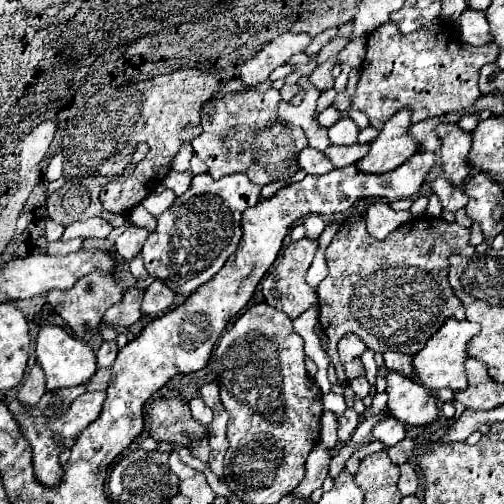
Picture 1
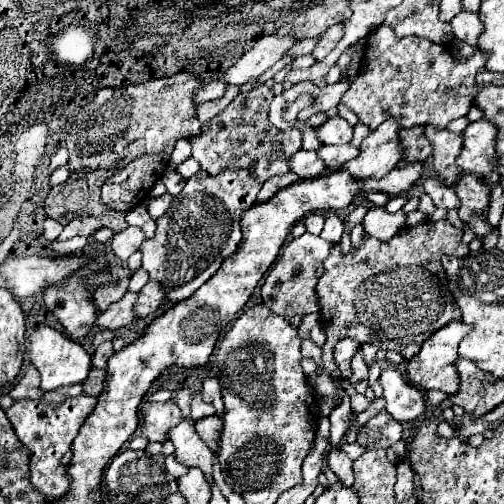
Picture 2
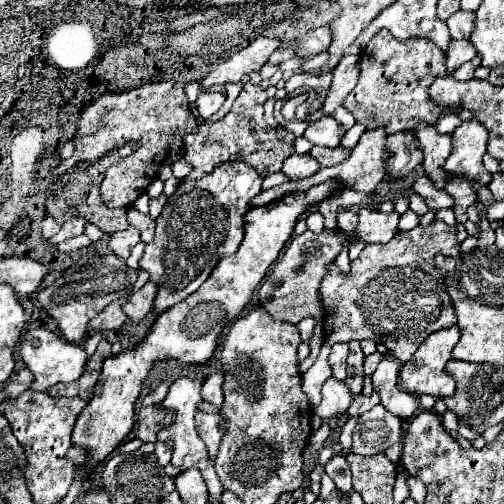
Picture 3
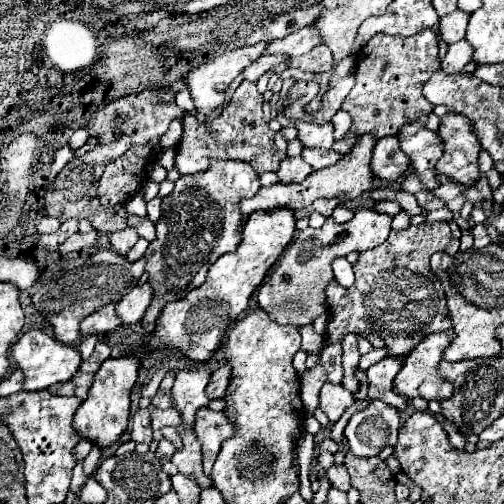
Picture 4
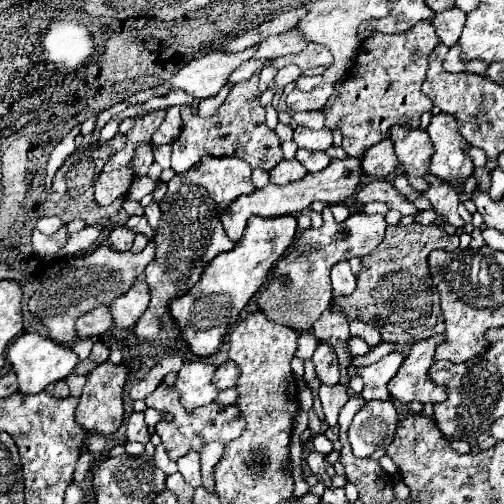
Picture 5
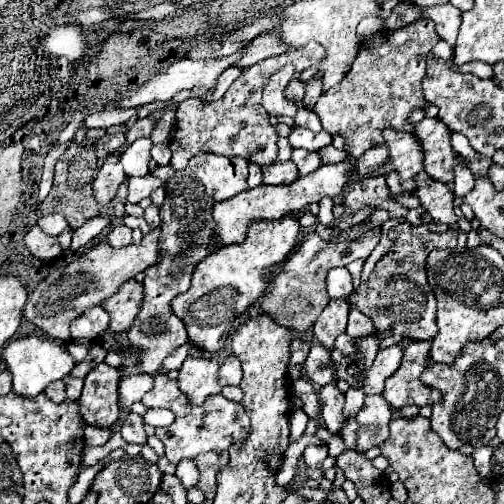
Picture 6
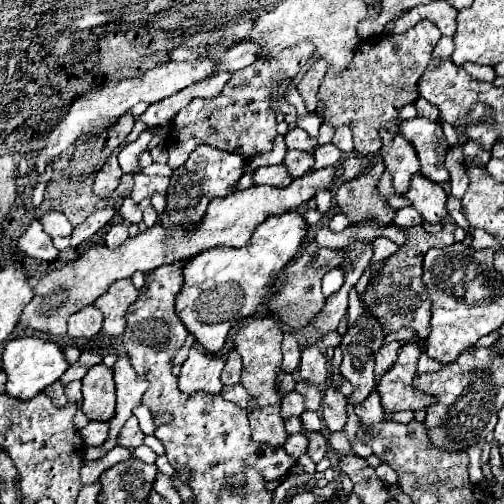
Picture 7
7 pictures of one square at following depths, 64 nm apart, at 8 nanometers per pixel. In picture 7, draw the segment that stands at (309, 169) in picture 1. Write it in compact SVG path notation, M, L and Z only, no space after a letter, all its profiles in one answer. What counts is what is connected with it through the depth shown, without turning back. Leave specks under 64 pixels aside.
M282 164L256 168L252 180L254 180L256 186L268 184L268 186L276 186L276 188L284 188L284 186L288 186L292 182L292 178L288 174L284 174L284 166Z

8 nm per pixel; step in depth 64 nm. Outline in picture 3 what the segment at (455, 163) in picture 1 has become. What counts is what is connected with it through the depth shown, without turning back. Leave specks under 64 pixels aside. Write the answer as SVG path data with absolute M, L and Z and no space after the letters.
M420 122L412 130L418 148L424 152L422 168L426 176L432 180L436 188L444 188L446 184L446 172L442 170L444 160L448 158L448 152L452 150L452 138L446 134L438 134L430 124Z

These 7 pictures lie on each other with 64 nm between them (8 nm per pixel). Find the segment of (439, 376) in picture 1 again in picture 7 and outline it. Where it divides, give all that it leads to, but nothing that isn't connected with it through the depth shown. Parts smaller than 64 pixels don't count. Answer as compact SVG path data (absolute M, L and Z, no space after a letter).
M404 344L398 350L398 358L392 364L388 372L382 374L378 380L376 392L382 398L382 408L384 412L402 412L402 410L424 410L432 406L432 396L428 398L422 392L416 392L412 388L412 380L416 376L416 362L418 356L422 354L418 344Z

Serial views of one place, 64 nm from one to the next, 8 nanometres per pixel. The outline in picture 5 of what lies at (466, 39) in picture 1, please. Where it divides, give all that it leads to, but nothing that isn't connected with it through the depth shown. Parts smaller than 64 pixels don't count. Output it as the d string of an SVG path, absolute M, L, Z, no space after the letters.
M450 8L450 10L444 10L444 12L434 12L432 24L434 24L434 28L436 28L438 38L440 38L446 46L454 46L454 44L458 42L458 38L460 38L464 20L466 20L466 14L464 14L462 10Z

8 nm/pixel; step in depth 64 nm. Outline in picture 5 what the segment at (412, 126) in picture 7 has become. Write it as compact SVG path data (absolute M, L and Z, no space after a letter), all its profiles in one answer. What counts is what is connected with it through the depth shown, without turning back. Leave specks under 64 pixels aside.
M432 116L426 132L434 146L428 170L430 174L454 186L472 174L474 164L466 152L468 142L460 134L456 134L456 122L452 120L452 116Z

